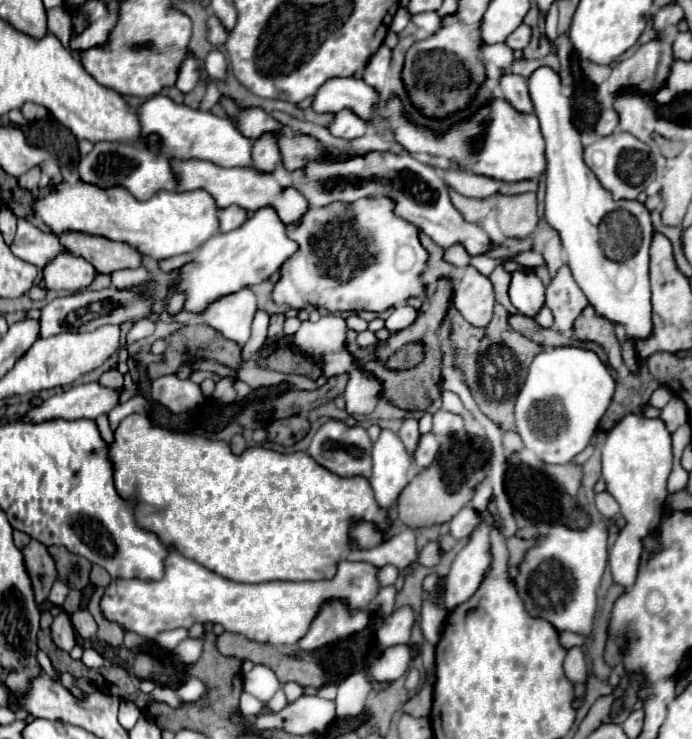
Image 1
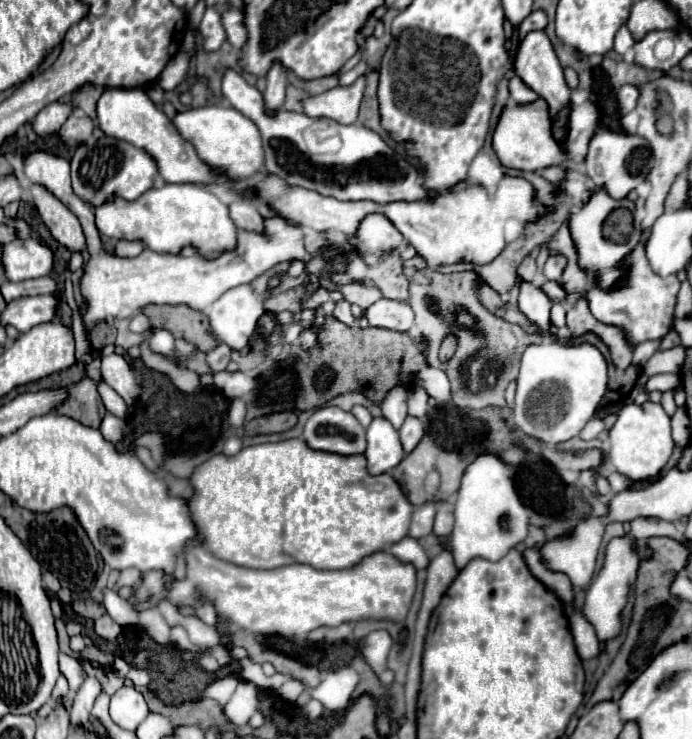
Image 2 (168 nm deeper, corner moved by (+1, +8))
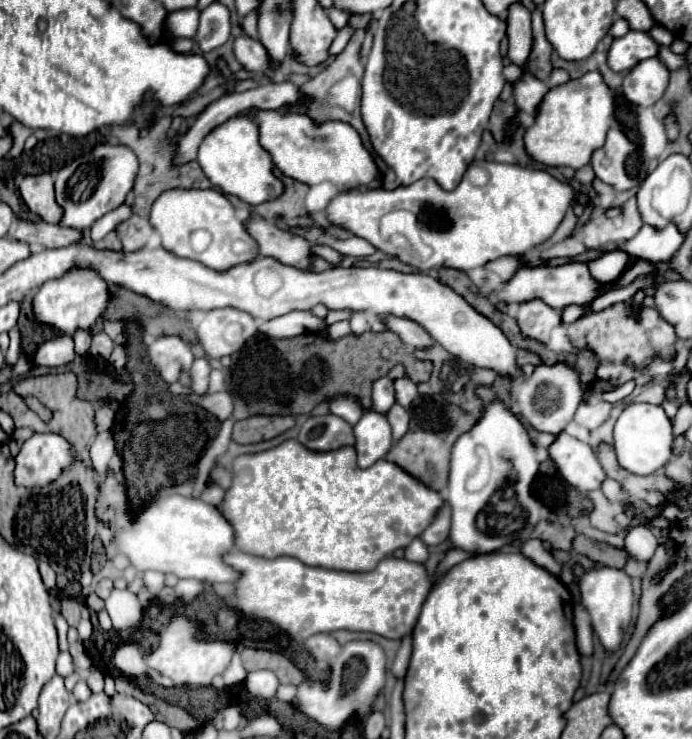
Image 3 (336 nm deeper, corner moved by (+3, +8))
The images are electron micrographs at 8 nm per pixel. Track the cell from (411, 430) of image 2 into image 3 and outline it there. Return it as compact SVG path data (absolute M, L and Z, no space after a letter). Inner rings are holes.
M394 404L390 408L390 412L386 414L390 426L392 426L392 436L394 440L400 440L400 436L404 436L404 432L408 432L408 420L410 420L410 414L400 406L400 404Z

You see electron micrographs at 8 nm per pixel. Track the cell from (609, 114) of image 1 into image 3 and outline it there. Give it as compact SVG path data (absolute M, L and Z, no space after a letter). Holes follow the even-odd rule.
M648 58L636 64L622 84L622 94L634 106L652 106L668 86L668 68L658 58Z

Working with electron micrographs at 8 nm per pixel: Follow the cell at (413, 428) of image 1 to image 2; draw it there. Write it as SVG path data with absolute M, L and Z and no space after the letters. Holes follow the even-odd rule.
M394 386L392 390L388 390L384 400L380 402L382 416L386 420L390 420L394 424L394 428L400 428L402 420L408 416L408 412L406 412L406 396L408 396L408 390L404 386Z

